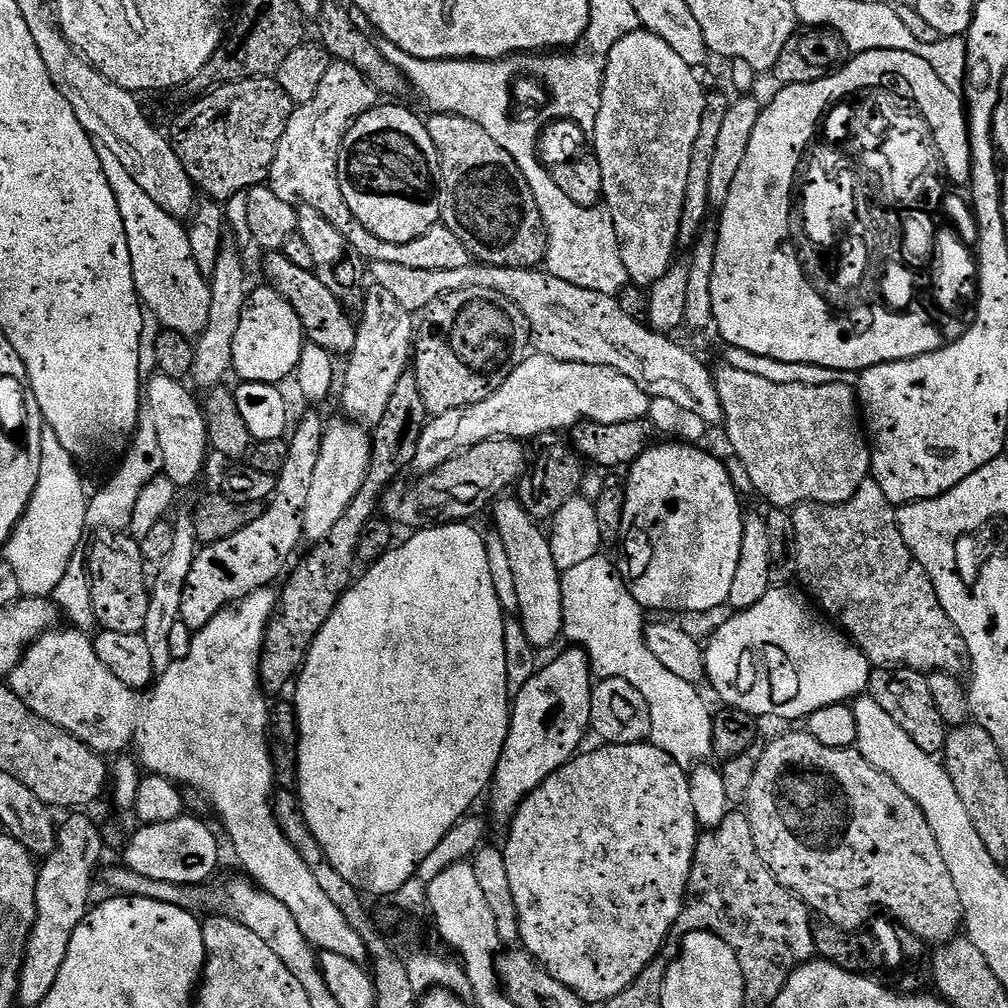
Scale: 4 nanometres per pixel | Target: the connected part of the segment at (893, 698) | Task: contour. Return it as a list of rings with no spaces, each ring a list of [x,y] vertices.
[[[876,668],[868,679],[866,692],[874,698],[874,702],[878,702],[878,706],[882,706],[882,710],[886,710],[886,714],[890,714],[890,718],[894,718],[894,722],[898,722],[898,726],[902,726],[902,730],[906,730],[906,734],[910,734],[910,738],[918,745],[918,750],[926,750],[926,754],[931,756],[943,753],[950,729],[942,722],[938,709],[934,707],[934,697],[930,695],[925,673],[915,672],[912,668]]]

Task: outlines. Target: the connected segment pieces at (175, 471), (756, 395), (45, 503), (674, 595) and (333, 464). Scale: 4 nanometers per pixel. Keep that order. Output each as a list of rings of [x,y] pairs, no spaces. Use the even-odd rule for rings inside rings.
[[[155,375],[146,384],[146,403],[154,418],[159,448],[162,450],[163,475],[174,482],[177,489],[188,488],[204,472],[204,451],[209,451],[204,409],[198,400],[188,393],[187,383],[169,376]]]
[[[727,366],[717,367],[714,372],[718,398],[722,398],[722,410],[724,411],[723,431],[728,431],[728,440],[748,475],[748,480],[769,500],[772,508],[791,510],[798,504],[844,504],[862,486],[864,480],[869,479],[872,471],[872,454],[870,440],[862,427],[862,413],[858,407],[858,396],[851,383],[842,384],[779,384],[770,382],[767,378],[758,378],[758,374],[746,374],[746,370],[734,370]]]
[[[46,426],[39,429],[42,442],[42,466],[38,486],[28,503],[24,516],[16,524],[8,543],[3,545],[2,556],[7,560],[14,578],[18,578],[20,591],[28,598],[48,598],[55,593],[58,582],[66,574],[72,556],[81,547],[80,539],[86,533],[84,514],[86,492],[76,473],[77,461],[58,442],[58,434]]]
[[[692,442],[653,443],[627,469],[625,510],[622,514],[622,526],[618,543],[620,558],[618,567],[630,594],[634,596],[644,610],[653,608],[656,612],[712,612],[715,608],[724,608],[730,598],[730,586],[734,583],[734,573],[738,571],[738,557],[742,555],[742,530],[744,529],[745,509],[740,509],[740,496],[736,493],[736,484],[728,473],[728,468],[716,456],[695,448]]]
[[[339,418],[327,425],[320,439],[318,466],[314,466],[314,478],[310,482],[310,494],[306,497],[304,511],[304,537],[308,542],[324,540],[330,534],[330,526],[346,514],[346,506],[354,500],[354,494],[362,486],[370,466],[372,437],[367,427],[347,418]]]

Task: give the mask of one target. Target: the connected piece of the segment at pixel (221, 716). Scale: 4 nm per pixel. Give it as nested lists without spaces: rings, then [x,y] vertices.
[[[269,586],[259,588],[257,592],[242,598],[237,604],[229,604],[209,624],[202,626],[193,635],[190,654],[186,654],[186,658],[181,660],[173,660],[171,666],[165,672],[159,673],[155,683],[144,691],[128,688],[122,682],[118,682],[118,678],[114,678],[114,674],[110,674],[110,670],[106,670],[106,666],[102,666],[102,662],[96,653],[95,643],[79,630],[67,630],[68,632],[49,630],[44,635],[33,640],[31,644],[25,647],[15,668],[8,673],[6,683],[11,688],[12,693],[31,712],[38,714],[38,718],[42,718],[46,722],[66,730],[71,736],[78,738],[86,746],[90,746],[98,753],[127,753],[124,751],[136,740],[136,753],[134,753],[134,756],[145,773],[154,776],[164,776],[177,786],[183,786],[185,789],[200,793],[210,805],[210,808],[213,808],[220,815],[220,820],[224,823],[224,828],[228,831],[229,838],[232,839],[232,848],[236,851],[236,856],[240,859],[241,866],[248,871],[245,872],[247,879],[251,880],[253,884],[258,885],[262,890],[266,890],[266,894],[274,894],[274,898],[278,898],[278,902],[282,902],[282,906],[286,906],[286,910],[290,910],[290,914],[294,914],[294,922],[298,922],[298,930],[302,930],[302,938],[306,938],[306,942],[312,945],[317,953],[342,954],[342,958],[350,958],[350,962],[364,964],[369,959],[366,942],[362,942],[358,930],[354,930],[354,926],[350,926],[350,922],[346,922],[346,916],[342,914],[342,910],[338,910],[338,906],[334,906],[334,902],[331,901],[330,897],[318,887],[314,874],[310,874],[310,870],[306,867],[306,862],[302,862],[298,850],[294,850],[294,846],[290,846],[286,834],[282,834],[280,829],[281,821],[279,819],[276,820],[275,814],[272,813],[274,781],[272,779],[272,759],[268,753],[268,710],[270,700],[264,689],[260,686],[260,654],[264,651],[264,632],[268,629],[268,620],[272,617],[272,613],[275,612],[277,603],[277,589]]]

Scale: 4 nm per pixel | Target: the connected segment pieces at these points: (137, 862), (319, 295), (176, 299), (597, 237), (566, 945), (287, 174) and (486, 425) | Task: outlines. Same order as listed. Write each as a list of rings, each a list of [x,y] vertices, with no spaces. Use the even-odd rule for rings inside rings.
[[[185,814],[178,817],[176,820],[171,820],[170,822],[162,822],[161,824],[145,824],[143,826],[137,827],[137,829],[138,830],[136,833],[134,831],[131,833],[130,839],[122,852],[122,855],[124,855],[123,863],[134,874],[142,874],[142,878],[154,878],[158,882],[170,882],[171,884],[190,884],[193,886],[203,885],[205,882],[208,882],[203,880],[208,880],[211,878],[212,871],[215,870],[216,863],[218,863],[220,860],[220,848],[218,845],[216,845],[215,834],[212,833],[202,821],[200,821],[200,818],[197,818],[192,814]]]
[[[280,250],[269,251],[265,256],[268,256],[264,260],[267,287],[282,294],[282,298],[286,298],[290,306],[294,306],[294,314],[298,314],[302,322],[307,343],[322,346],[322,350],[333,353],[337,357],[347,357],[348,353],[354,350],[356,341],[357,321],[352,316],[353,313],[345,308],[342,301],[334,298],[334,294],[330,294],[326,286],[322,286],[322,282],[312,269],[294,266],[294,263],[290,262]]]
[[[97,147],[96,153],[106,170],[106,182],[118,198],[118,210],[126,226],[127,246],[130,249],[131,270],[135,290],[145,309],[161,323],[165,331],[181,333],[194,338],[205,328],[210,316],[211,285],[198,270],[198,264],[190,254],[190,238],[187,227],[177,217],[166,214],[134,178],[130,178],[126,166],[113,152]]]
[[[381,39],[379,46],[386,62],[398,66],[404,79],[413,89],[417,88],[420,91],[421,98],[432,107],[433,113],[450,112],[454,116],[470,118],[472,122],[478,123],[478,126],[485,130],[486,134],[494,139],[494,142],[498,142],[517,163],[519,170],[522,171],[522,176],[530,185],[531,193],[534,194],[534,200],[538,203],[544,224],[548,228],[547,271],[551,272],[553,276],[562,278],[562,282],[570,282],[574,286],[582,286],[586,290],[594,290],[598,294],[607,296],[616,296],[630,283],[626,274],[626,266],[622,262],[618,234],[614,230],[612,215],[608,213],[607,207],[583,208],[570,202],[570,198],[566,198],[566,194],[562,194],[562,190],[558,190],[549,169],[541,163],[537,150],[535,152],[512,152],[512,124],[508,124],[508,120],[504,120],[504,104],[507,104],[507,97],[504,96],[504,88],[507,87],[507,84],[504,84],[504,80],[508,80],[508,76],[511,76],[512,64],[508,64],[505,57],[498,60],[470,60],[467,62],[462,60],[423,60],[406,54],[406,50],[394,46],[386,39]]]
[[[651,742],[643,744],[604,744],[599,746],[593,752],[587,750],[581,751],[572,757],[569,764],[563,764],[554,774],[550,774],[550,778],[546,778],[542,782],[542,786],[538,786],[531,792],[528,797],[518,806],[515,816],[512,817],[508,828],[508,841],[502,844],[504,849],[504,857],[506,858],[506,875],[510,878],[510,890],[514,894],[514,906],[518,906],[518,918],[520,919],[520,944],[523,951],[529,952],[534,959],[539,962],[554,978],[558,978],[558,982],[562,982],[562,986],[570,986],[570,990],[574,990],[574,994],[578,994],[578,998],[582,998],[585,1005],[600,1004],[607,1005],[608,1001],[613,1000],[618,994],[622,994],[622,990],[626,990],[626,986],[630,986],[634,982],[634,978],[638,978],[638,974],[642,974],[642,970],[646,970],[646,966],[655,957],[660,955],[660,949],[669,943],[672,936],[672,928],[676,924],[678,914],[684,905],[684,893],[688,890],[688,879],[690,878],[690,870],[694,862],[694,854],[696,853],[696,841],[698,839],[698,825],[696,823],[696,815],[694,814],[694,805],[690,802],[690,786],[688,785],[689,773],[686,771],[685,765],[674,762],[674,758],[670,758],[670,754],[666,754],[666,750],[657,748]]]
[[[344,60],[333,62],[326,70],[326,78],[322,78],[318,85],[318,94],[314,94],[310,102],[293,107],[290,122],[286,122],[286,134],[282,134],[282,142],[278,142],[274,162],[268,169],[267,183],[274,194],[282,198],[282,202],[318,210],[318,214],[322,214],[326,222],[330,222],[330,226],[334,226],[334,230],[338,230],[338,234],[342,234],[342,238],[346,238],[346,242],[350,242],[352,249],[366,262],[390,262],[414,270],[459,270],[473,263],[474,258],[466,246],[462,246],[462,242],[443,222],[410,242],[386,242],[370,234],[370,230],[354,218],[350,206],[346,206],[346,198],[342,198],[342,186],[338,182],[340,143],[356,119],[377,104],[375,86],[354,65]]]
[[[529,354],[490,398],[482,398],[482,402],[474,402],[474,406],[458,407],[431,417],[418,438],[411,471],[416,474],[433,472],[466,449],[487,440],[528,442],[533,436],[547,432],[571,430],[579,420],[603,424],[643,420],[648,415],[649,399],[634,382],[630,382],[630,378],[626,378],[626,374],[618,374],[613,368]]]

